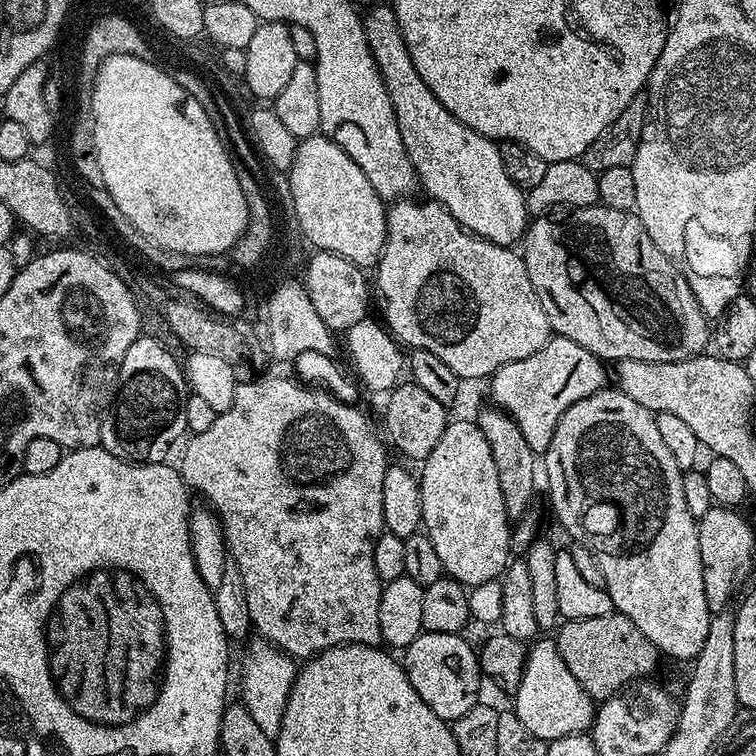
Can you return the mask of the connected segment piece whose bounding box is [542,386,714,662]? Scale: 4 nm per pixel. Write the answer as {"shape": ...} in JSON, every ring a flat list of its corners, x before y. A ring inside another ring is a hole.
{"shape":[[615,386,605,387,603,392,595,392,570,406,562,415,558,426,554,430,554,438,550,438,548,451,542,456,542,472,548,475,548,496,552,499,552,508,556,511,556,516,560,519,560,524,576,539,575,543,581,548,590,550,594,562,598,562,598,567,602,570,604,588,610,594,612,607,615,611,622,613,665,657,673,656,676,660,686,660,692,662,706,639,707,627,710,626,713,616,713,609,709,608,706,602,706,590,702,582,702,554,698,554,698,523,697,517,690,514,686,506,686,494,682,494,682,478,684,472,674,462,674,457,670,454,658,435,658,422,654,413,646,410,646,406,638,406,634,398,626,398,619,388]]}

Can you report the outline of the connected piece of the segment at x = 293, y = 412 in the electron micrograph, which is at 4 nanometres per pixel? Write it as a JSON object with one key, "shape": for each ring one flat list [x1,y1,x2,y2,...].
{"shape":[[264,376,261,380,237,383,234,402,228,410,214,418,214,426,189,435,188,445,180,456,178,467,185,484,193,493,201,492,213,512,218,515,224,528,228,555,234,565,234,572,240,575,239,587,245,594,249,607,251,627,269,644,293,658,311,658,317,652,325,652,339,644,381,643,378,626,378,602,382,581,374,570,374,542,385,531,382,518,382,478,390,463,384,457,384,448,378,437,372,433,372,424,359,412,359,407,338,401,322,387,309,386,296,378,287,380,284,376]]}

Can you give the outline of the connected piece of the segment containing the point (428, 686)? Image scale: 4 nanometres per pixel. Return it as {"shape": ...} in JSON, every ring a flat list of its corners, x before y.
{"shape":[[423,631,402,652,404,672,410,678,410,686,418,690,418,698,422,698,438,718,449,722,462,718,481,699,482,673,478,652,464,638,459,632,438,634]]}

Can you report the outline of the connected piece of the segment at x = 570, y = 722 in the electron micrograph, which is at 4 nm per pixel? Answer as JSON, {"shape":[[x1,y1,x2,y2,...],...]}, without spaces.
{"shape":[[540,638,528,648,522,682,514,694,514,700,517,718,539,740,551,742,566,734,587,733,592,727,594,701,582,686,578,686,578,678,570,674,566,662,562,662,555,639]]}

